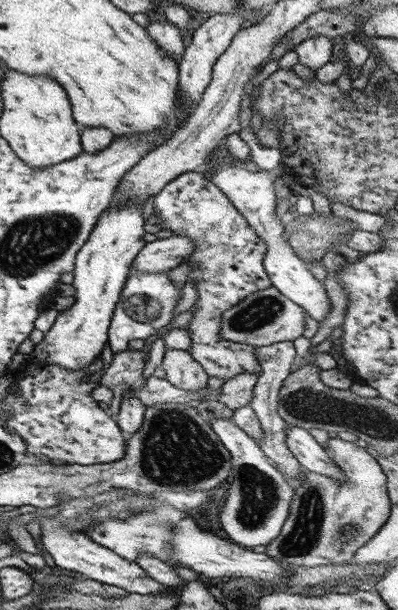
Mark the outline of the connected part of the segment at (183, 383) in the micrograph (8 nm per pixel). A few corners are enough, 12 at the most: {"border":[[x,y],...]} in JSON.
{"border":[[166,348],[165,379],[192,392],[208,374],[187,350]]}

